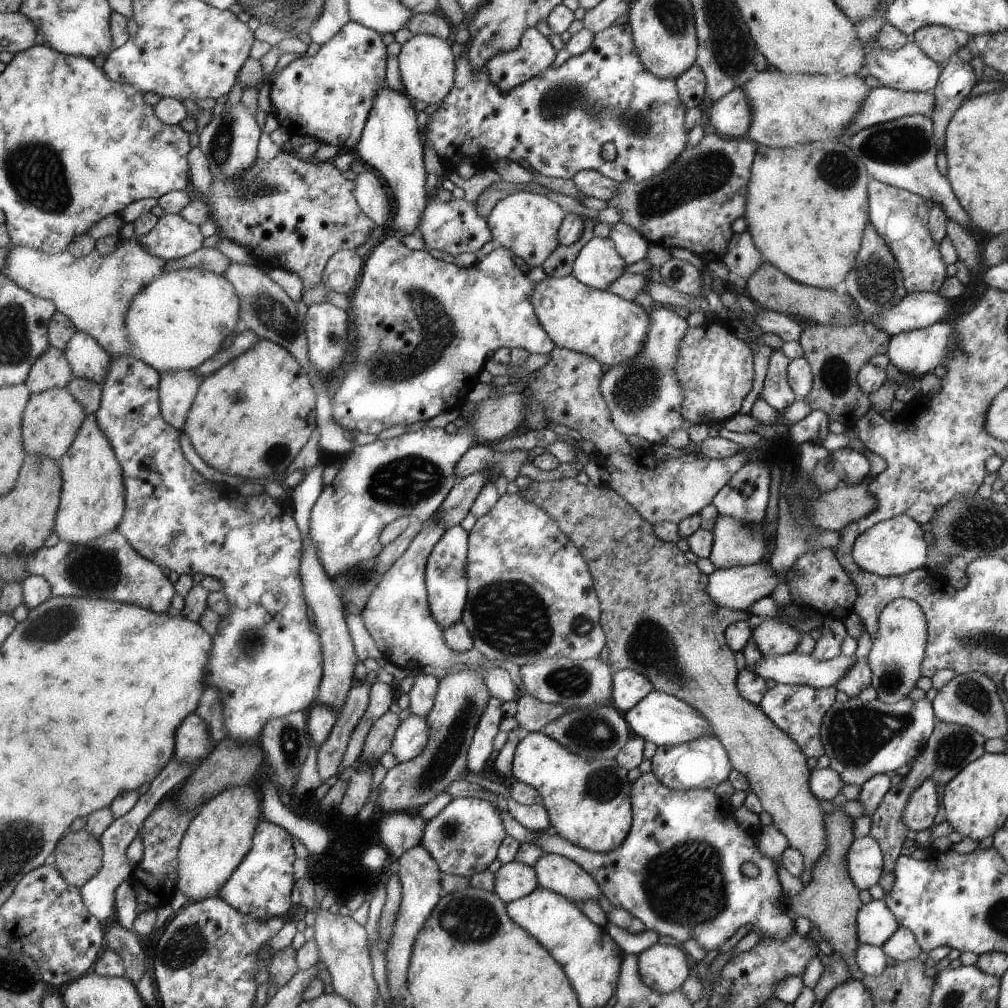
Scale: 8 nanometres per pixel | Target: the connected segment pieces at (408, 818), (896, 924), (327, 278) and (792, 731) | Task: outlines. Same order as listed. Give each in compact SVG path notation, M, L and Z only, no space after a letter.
M395 812L382 816L378 824L380 842L386 846L390 859L402 857L408 849L421 844L427 822L418 812Z
M885 899L863 904L858 914L858 938L860 943L881 947L895 936L901 924Z
M340 249L326 264L323 284L330 291L350 294L360 278L362 266L365 265L364 259L356 250Z
M776 683L773 689L768 689L766 696L760 701L760 706L771 718L776 726L780 727L787 735L799 743L803 753L810 758L819 759L824 755L824 745L820 738L824 714L835 704L840 695L835 686L814 688L802 684Z

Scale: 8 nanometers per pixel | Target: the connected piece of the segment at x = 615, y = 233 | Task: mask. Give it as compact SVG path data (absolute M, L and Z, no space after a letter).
M622 221L615 222L608 238L612 238L619 254L628 265L646 259L650 243L635 227Z

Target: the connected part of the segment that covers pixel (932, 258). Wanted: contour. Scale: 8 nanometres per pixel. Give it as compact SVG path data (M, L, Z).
M870 179L870 221L874 230L884 238L886 246L894 254L902 272L905 290L911 292L937 293L943 288L946 264L940 260L938 244L928 222L926 200L914 192L900 189L876 179Z

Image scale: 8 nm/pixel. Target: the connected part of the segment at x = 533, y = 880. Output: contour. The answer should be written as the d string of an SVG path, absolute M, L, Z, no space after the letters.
M516 862L503 864L494 873L494 892L505 903L512 902L539 888L539 876L533 866Z

